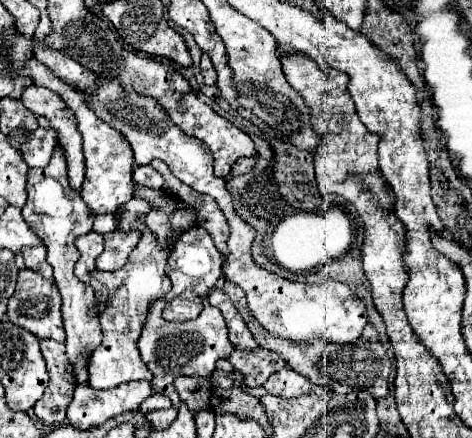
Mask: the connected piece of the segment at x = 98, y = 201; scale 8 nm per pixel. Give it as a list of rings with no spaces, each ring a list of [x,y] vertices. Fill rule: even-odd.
[[[37,59],[27,61],[21,73],[33,77],[35,85],[41,85],[59,93],[63,101],[67,101],[67,107],[73,109],[73,113],[77,115],[77,125],[83,135],[83,155],[85,155],[85,181],[81,187],[83,201],[95,213],[111,213],[119,205],[127,203],[133,197],[135,183],[133,183],[133,151],[131,151],[131,145],[125,141],[125,137],[95,115],[95,111],[89,107],[83,93],[79,93],[77,89],[71,89],[71,85],[59,81],[57,77],[51,77],[51,73],[47,73],[47,67],[39,65]]]

